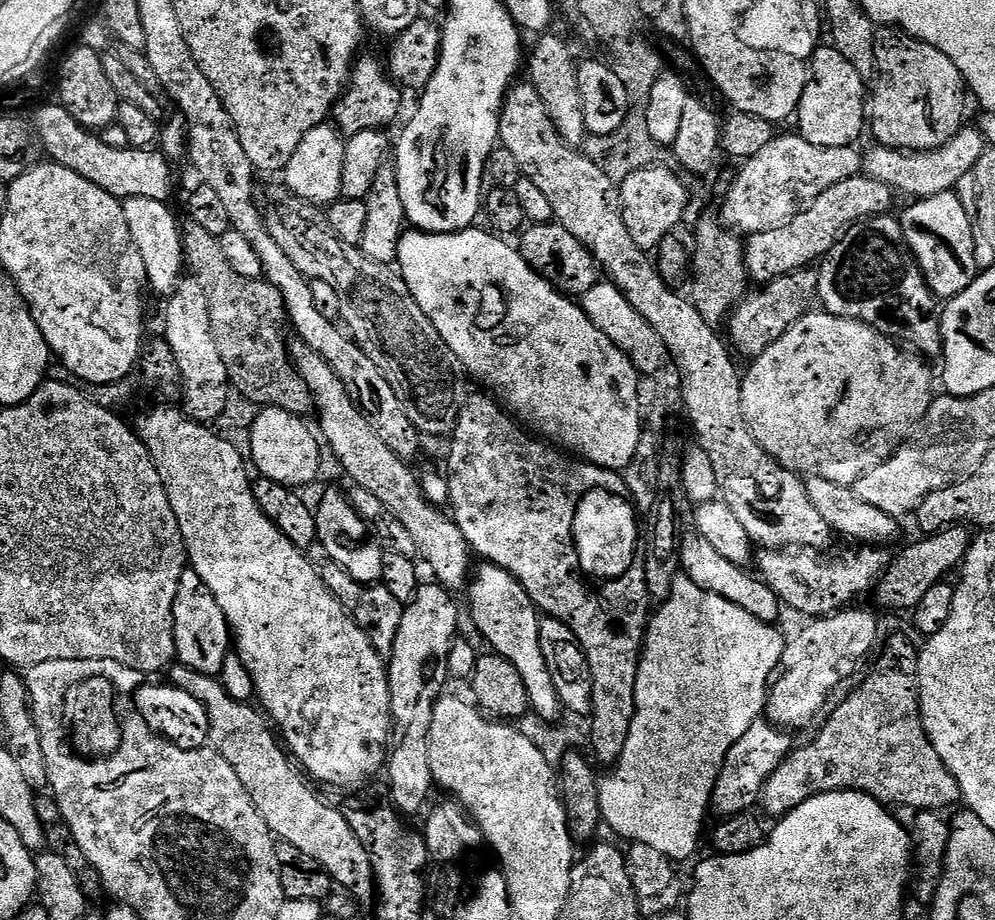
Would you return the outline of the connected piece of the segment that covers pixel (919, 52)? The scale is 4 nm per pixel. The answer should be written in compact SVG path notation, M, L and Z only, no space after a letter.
M884 26L877 31L876 41L874 42L874 58L876 66L875 75L880 75L876 80L876 93L874 91L870 96L870 130L872 126L872 136L877 145L881 148L899 148L902 152L929 152L935 148L946 146L946 142L950 142L959 134L961 128L965 127L964 120L964 96L966 97L966 85L962 74L958 70L958 66L954 66L954 62L950 62L950 58L946 58L946 54L942 54L942 50L934 50L934 46L930 46L926 42L922 42L918 38L914 38L910 34L906 34L900 28Z

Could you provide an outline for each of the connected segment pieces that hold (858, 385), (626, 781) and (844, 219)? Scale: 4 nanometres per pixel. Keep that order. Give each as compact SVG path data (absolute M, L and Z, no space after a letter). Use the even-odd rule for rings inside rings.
M823 310L809 311L807 316L794 322L794 326L790 326L790 330L786 330L786 334L782 334L782 338L778 338L778 342L770 345L761 356L755 357L749 364L752 365L749 366L748 372L746 368L740 381L742 414L746 418L746 426L750 430L750 434L754 434L754 438L762 446L762 450L766 450L766 454L773 456L782 467L801 477L817 476L824 478L826 482L845 486L855 485L858 478L862 478L870 470L874 470L879 464L889 460L901 447L905 437L923 420L934 399L932 372L928 369L929 361L927 359L921 358L917 353L901 346L891 336L882 335L878 328L872 328L860 320L848 320L845 316L832 316Z
M680 574L676 577L669 597L655 609L654 615L648 622L648 631L644 633L644 647L640 654L638 678L636 679L636 713L634 722L630 726L630 734L626 738L626 746L615 764L611 765L609 772L612 773L600 780L600 814L603 823L607 827L609 824L622 839L632 844L645 844L653 850L659 850L673 862L688 860L695 854L696 847L700 844L700 831L704 828L704 815L709 815L712 791L716 785L720 768L724 765L726 754L730 746L734 746L734 742L738 742L738 738L742 738L742 734L750 730L753 722L761 719L764 702L768 698L770 681L779 669L786 643L785 637L780 637L778 628L771 624L764 624L753 614L742 610L741 606L728 602L723 596L708 593L703 588L699 588L687 574Z
M867 174L851 176L834 186L830 186L830 190L826 190L821 196L816 197L807 207L797 212L792 219L782 226L765 232L753 232L747 237L744 244L744 267L748 269L749 277L757 285L763 286L778 276L785 276L791 272L796 272L799 268L806 268L823 261L828 251L840 241L842 233L851 228L852 225L860 223L861 220L869 216L883 216L891 213L893 211L892 199L894 199L892 188Z

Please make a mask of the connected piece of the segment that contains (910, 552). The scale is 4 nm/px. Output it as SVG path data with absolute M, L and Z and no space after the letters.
M957 526L941 532L925 535L924 540L916 540L908 544L897 556L893 555L888 561L888 568L880 577L874 588L874 597L884 608L897 608L905 614L911 613L926 598L930 586L941 583L948 571L959 569L964 563L974 536L967 527Z

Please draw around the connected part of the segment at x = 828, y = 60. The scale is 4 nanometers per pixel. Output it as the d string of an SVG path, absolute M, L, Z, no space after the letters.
M830 44L819 45L812 53L810 61L808 84L803 90L803 96L797 108L796 122L798 122L798 134L806 142L814 146L822 146L823 149L845 148L855 145L862 128L866 126L866 111L868 108L868 89L864 86L863 73L855 69L844 54Z

